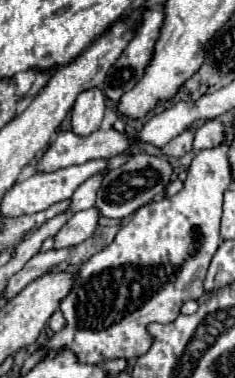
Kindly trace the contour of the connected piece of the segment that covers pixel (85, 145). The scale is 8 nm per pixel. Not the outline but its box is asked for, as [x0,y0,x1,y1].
[33,128,129,172]

